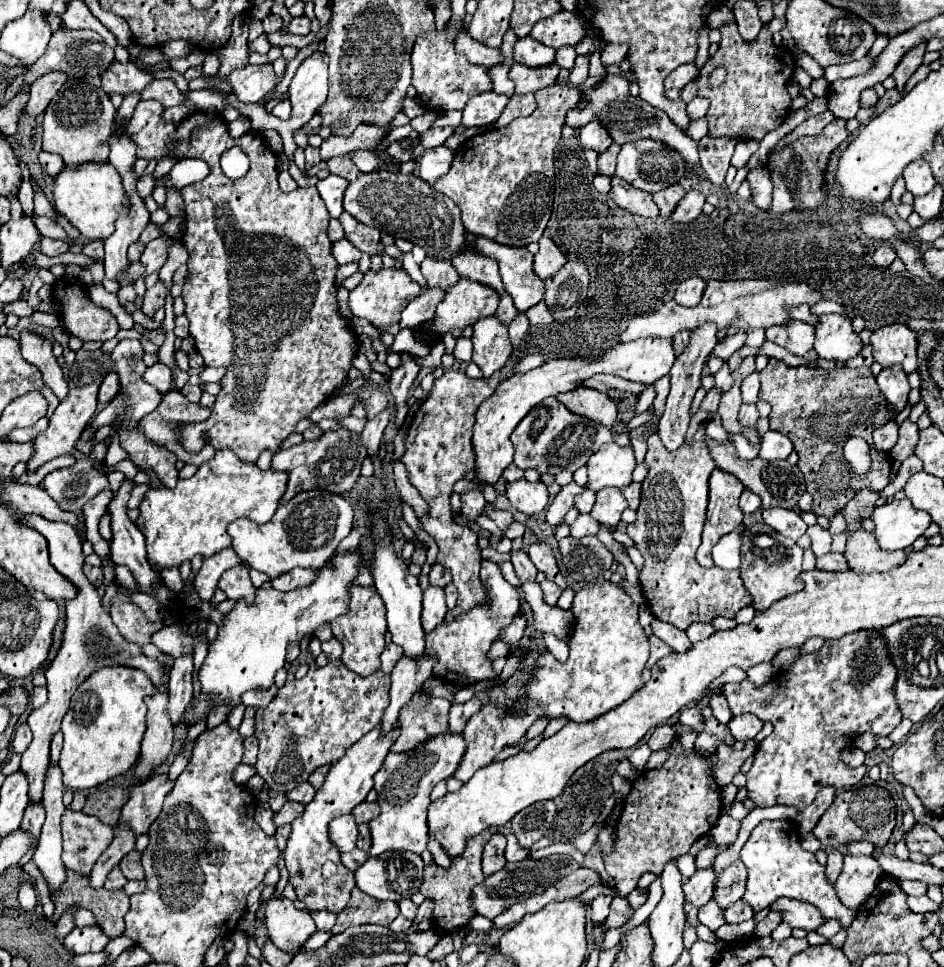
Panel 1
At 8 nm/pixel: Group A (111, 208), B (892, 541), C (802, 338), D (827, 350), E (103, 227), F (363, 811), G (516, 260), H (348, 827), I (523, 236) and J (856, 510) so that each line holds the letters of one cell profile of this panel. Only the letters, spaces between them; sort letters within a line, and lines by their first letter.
A E
B
C
D
F
G
H
I
J

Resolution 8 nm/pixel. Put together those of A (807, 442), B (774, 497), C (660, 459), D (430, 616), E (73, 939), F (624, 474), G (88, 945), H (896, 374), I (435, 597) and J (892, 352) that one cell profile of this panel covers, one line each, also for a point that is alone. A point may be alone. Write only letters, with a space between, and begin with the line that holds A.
A
B
C
D I
E G
F
H
J

